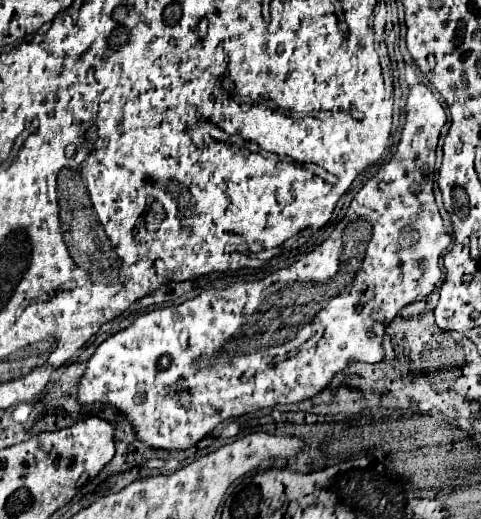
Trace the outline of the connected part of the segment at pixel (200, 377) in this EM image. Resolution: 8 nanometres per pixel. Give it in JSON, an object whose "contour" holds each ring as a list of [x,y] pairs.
{"contour":[[[416,84],[410,88],[410,96],[406,102],[406,124],[402,130],[402,138],[398,144],[396,154],[392,156],[392,160],[382,166],[382,170],[370,178],[366,182],[366,186],[354,196],[346,216],[340,220],[340,224],[334,228],[334,232],[330,234],[330,238],[326,242],[322,242],[318,248],[314,248],[310,254],[305,254],[298,262],[282,268],[274,274],[270,274],[268,278],[254,282],[254,292],[252,292],[252,282],[234,282],[224,290],[218,288],[208,288],[204,290],[200,296],[186,300],[178,306],[166,306],[166,308],[158,308],[152,310],[148,314],[142,314],[136,318],[136,322],[132,326],[128,326],[122,332],[112,334],[110,338],[106,338],[94,352],[94,356],[88,362],[88,368],[80,380],[80,388],[78,388],[78,398],[82,404],[92,404],[92,402],[108,402],[112,406],[116,406],[118,410],[122,410],[124,414],[128,414],[130,422],[136,428],[136,434],[142,442],[146,442],[150,448],[164,448],[164,450],[184,450],[190,448],[192,444],[196,444],[198,440],[202,440],[208,432],[212,432],[220,422],[228,420],[228,418],[238,418],[244,415],[258,412],[262,408],[270,408],[276,404],[292,404],[292,402],[302,402],[314,394],[318,394],[320,390],[324,390],[328,386],[328,382],[332,380],[332,376],[336,372],[340,372],[342,368],[346,368],[346,364],[350,360],[360,360],[360,362],[380,362],[384,358],[382,352],[382,334],[384,328],[392,322],[392,318],[410,302],[422,300],[426,298],[438,284],[442,272],[438,268],[438,258],[440,254],[450,246],[452,238],[444,228],[442,216],[438,212],[436,200],[434,200],[434,192],[432,192],[432,174],[434,174],[434,160],[436,160],[436,144],[438,144],[438,136],[440,130],[446,122],[446,114],[440,106],[440,102],[436,100],[436,96],[424,86],[424,84]]]}

